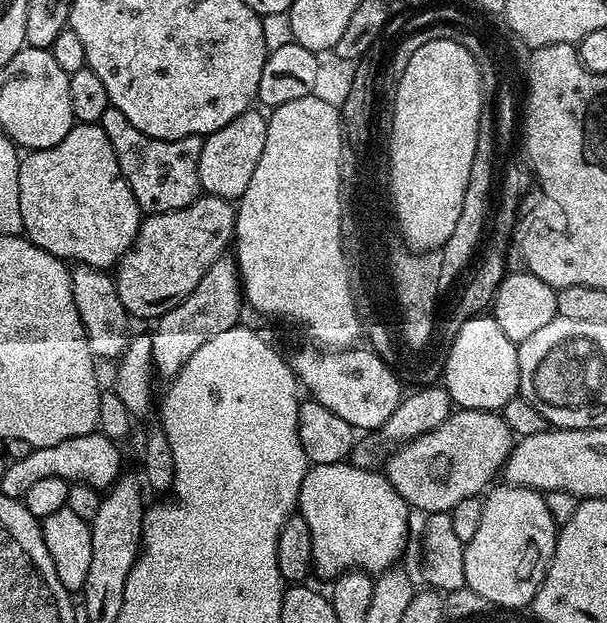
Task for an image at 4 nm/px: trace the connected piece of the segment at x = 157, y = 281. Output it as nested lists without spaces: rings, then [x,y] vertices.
[[[203,194],[181,210],[146,215],[140,221],[137,238],[113,272],[117,294],[128,315],[156,320],[181,303],[213,262],[226,253],[234,230],[234,205],[219,196]]]

